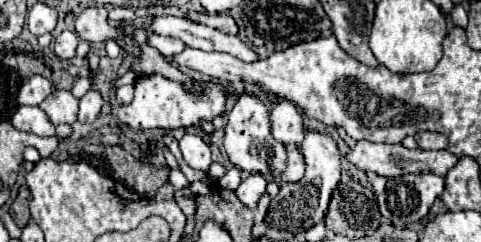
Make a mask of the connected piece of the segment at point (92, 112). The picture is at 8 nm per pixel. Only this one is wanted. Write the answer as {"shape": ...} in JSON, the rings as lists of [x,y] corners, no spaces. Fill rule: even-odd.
{"shape":[[[88,90],[82,98],[80,98],[80,110],[78,110],[78,122],[84,122],[84,124],[90,124],[98,118],[100,110],[102,110],[102,94],[98,90]]]}

